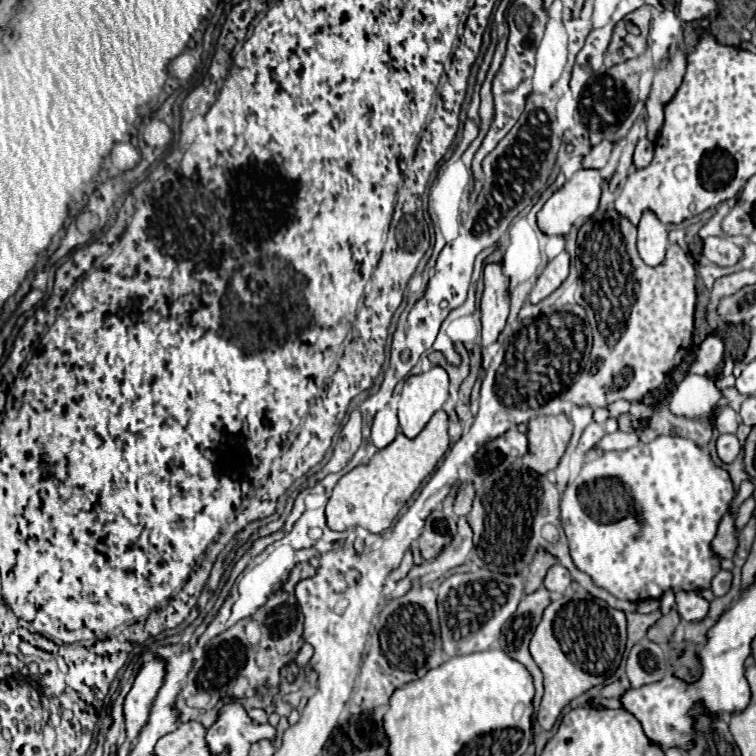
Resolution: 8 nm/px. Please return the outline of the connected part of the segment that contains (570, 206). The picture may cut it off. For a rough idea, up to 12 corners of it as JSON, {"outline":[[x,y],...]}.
{"outline":[[580,168],[538,212],[546,234],[566,234],[600,204],[600,170]]}

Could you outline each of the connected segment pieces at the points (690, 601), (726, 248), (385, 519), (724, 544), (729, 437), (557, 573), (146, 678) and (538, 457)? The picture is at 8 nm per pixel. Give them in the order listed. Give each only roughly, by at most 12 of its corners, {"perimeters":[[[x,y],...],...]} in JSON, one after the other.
{"perimeters":[[[676,592],[678,612],[698,622],[710,604],[694,592]],[[704,238],[704,256],[734,266],[742,250],[730,238]],[[438,410],[340,478],[332,530],[390,528],[448,446]],[[736,512],[718,526],[712,548],[720,558],[732,558],[738,548]],[[722,434],[716,442],[718,456],[730,464],[740,442],[734,434]],[[554,564],[544,578],[550,592],[562,592],[570,586],[568,570]],[[150,660],[124,702],[128,742],[146,724],[165,662]],[[564,414],[528,424],[524,466],[554,470],[570,442]]]}

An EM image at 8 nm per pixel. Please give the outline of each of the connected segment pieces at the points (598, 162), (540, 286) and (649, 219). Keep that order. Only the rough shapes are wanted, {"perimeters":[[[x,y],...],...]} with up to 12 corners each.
{"perimeters":[[[602,140],[582,160],[584,168],[604,168],[614,142]],[[570,256],[550,260],[530,292],[538,304],[568,278]],[[646,210],[638,254],[648,266],[666,258],[668,230]]]}

